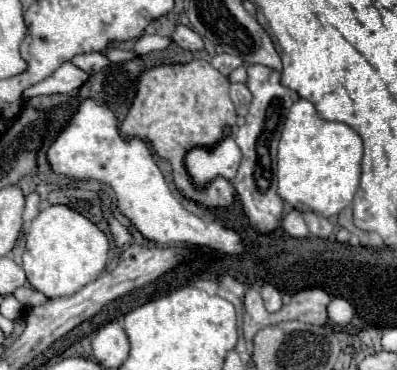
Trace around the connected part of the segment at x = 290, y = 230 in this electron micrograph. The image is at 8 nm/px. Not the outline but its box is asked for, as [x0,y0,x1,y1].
[282,210,308,238]

